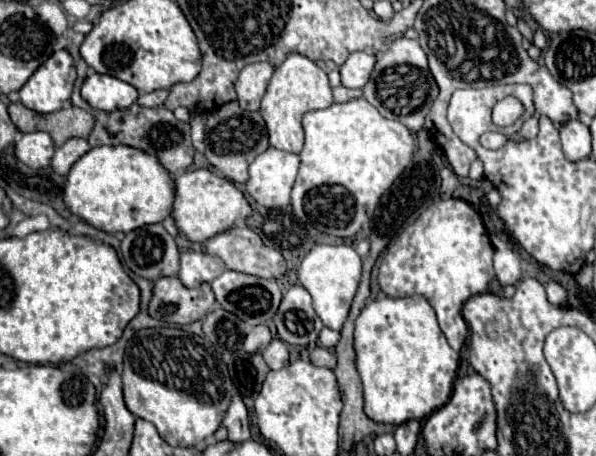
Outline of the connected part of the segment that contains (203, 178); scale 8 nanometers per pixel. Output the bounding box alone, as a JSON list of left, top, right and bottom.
[173,168,251,242]

